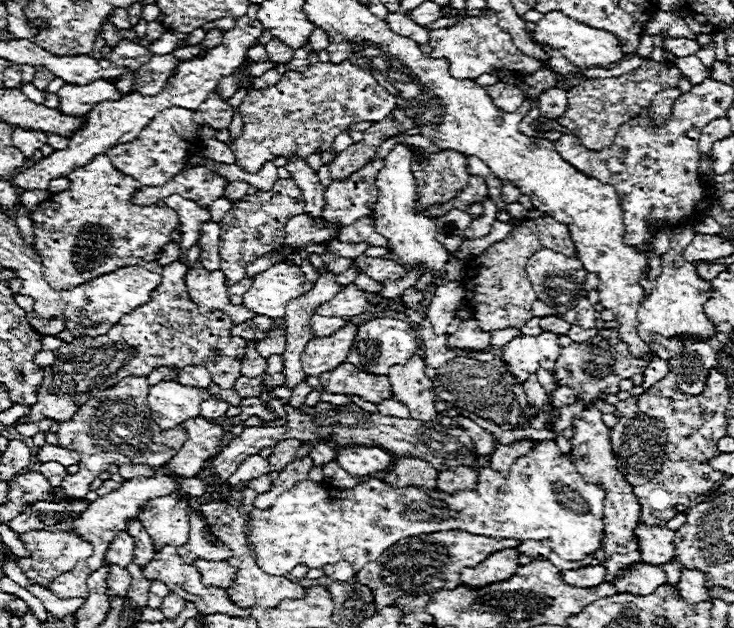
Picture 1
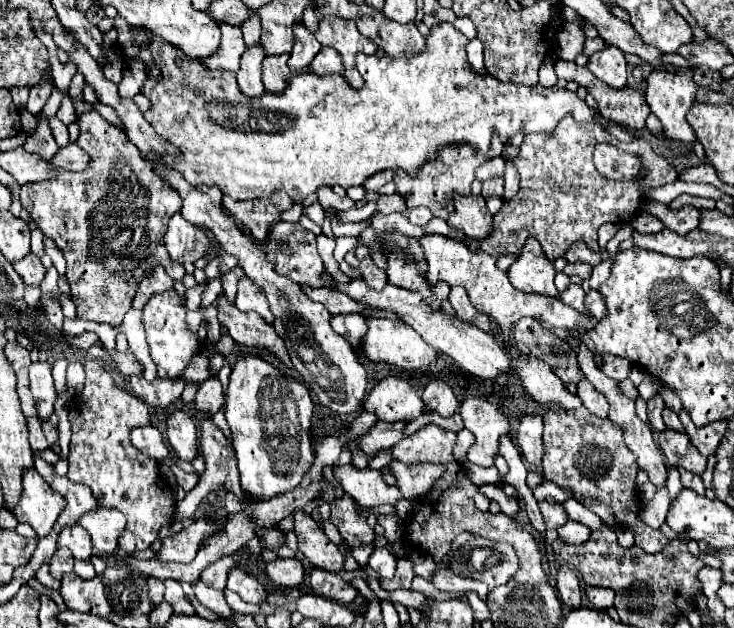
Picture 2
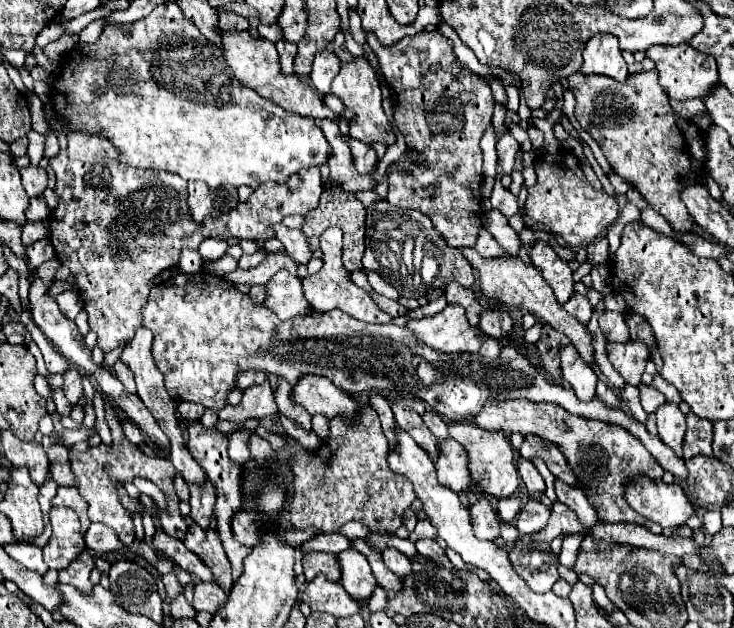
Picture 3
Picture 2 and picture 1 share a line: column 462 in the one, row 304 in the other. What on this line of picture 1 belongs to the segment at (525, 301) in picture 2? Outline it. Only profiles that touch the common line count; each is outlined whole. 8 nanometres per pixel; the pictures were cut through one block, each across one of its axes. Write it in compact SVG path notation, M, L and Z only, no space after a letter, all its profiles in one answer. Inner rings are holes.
M276 264L254 276L254 284L244 294L242 304L260 316L284 318L286 304L312 288L314 284L306 278L300 266Z

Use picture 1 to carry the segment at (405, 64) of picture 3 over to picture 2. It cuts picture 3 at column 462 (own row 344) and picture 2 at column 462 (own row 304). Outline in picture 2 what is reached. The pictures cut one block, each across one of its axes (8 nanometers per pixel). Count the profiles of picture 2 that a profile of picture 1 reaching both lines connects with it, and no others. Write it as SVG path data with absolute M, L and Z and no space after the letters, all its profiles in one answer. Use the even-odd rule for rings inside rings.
M494 132L492 136L492 144L490 144L490 150L484 154L480 152L476 146L472 144L454 144L454 146L446 146L446 150L438 152L436 160L428 160L422 164L422 168L410 176L402 170L396 170L396 176L394 176L394 184L396 184L396 192L402 194L402 198L408 202L420 202L418 206L428 206L432 210L432 214L436 218L442 218L442 220L448 220L450 212L452 212L452 206L446 206L446 198L454 198L454 194L462 194L462 196L468 196L470 194L470 184L474 182L474 172L480 164L484 164L486 160L494 158L494 156L500 156L502 154L502 140L498 138L498 134Z

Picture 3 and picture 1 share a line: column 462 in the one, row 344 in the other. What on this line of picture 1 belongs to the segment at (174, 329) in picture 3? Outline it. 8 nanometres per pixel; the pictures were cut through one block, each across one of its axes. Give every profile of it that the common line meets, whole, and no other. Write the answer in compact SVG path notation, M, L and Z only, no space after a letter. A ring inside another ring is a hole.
M374 318L358 326L352 352L348 354L348 362L356 364L362 372L372 374L388 374L388 368L394 364L406 364L406 360L416 354L420 348L420 340L412 324L398 318Z

